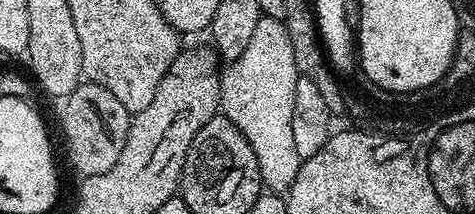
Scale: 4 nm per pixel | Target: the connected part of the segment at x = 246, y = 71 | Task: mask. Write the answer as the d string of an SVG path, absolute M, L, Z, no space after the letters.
M262 17L249 45L237 60L222 71L219 105L227 118L249 140L253 156L261 168L261 180L271 192L290 190L297 180L301 159L293 141L294 93L300 73L293 60L293 40L289 40L286 21Z

